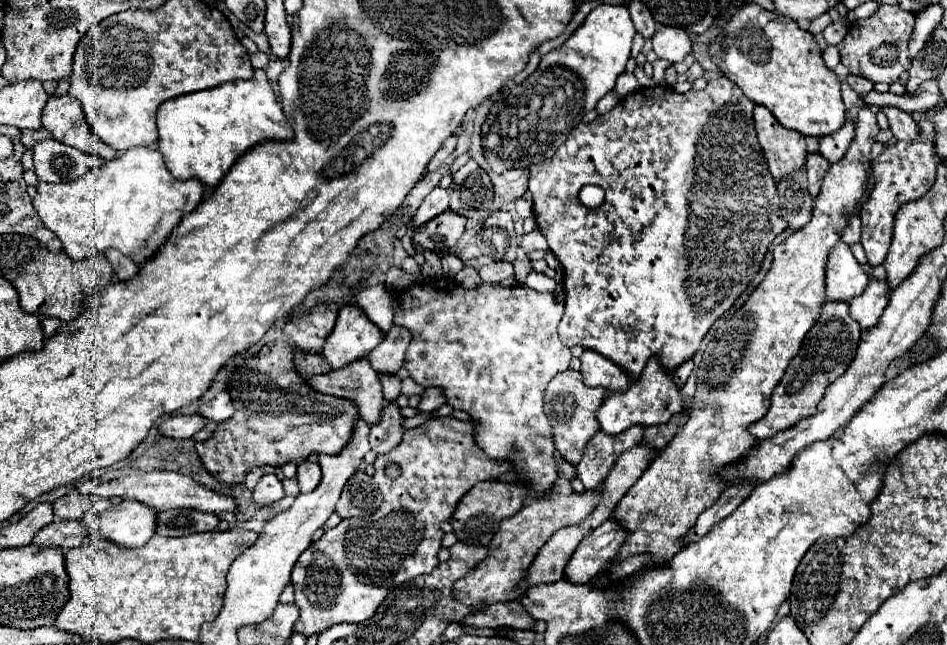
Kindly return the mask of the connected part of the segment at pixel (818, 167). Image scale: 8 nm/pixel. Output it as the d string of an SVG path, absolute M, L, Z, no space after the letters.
M810 153L808 155L806 173L808 173L808 193L812 197L818 195L818 191L822 187L822 179L828 173L828 167L830 167L830 163L820 153Z

